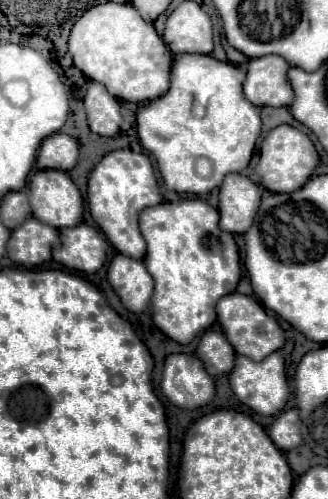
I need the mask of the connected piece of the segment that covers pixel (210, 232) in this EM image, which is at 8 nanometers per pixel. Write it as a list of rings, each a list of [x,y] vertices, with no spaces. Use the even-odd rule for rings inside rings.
[[[183,199],[179,203],[159,203],[155,207],[143,209],[139,217],[139,229],[147,241],[145,265],[155,279],[155,293],[151,299],[153,323],[177,343],[189,343],[193,337],[209,329],[217,319],[215,303],[219,301],[219,297],[233,293],[239,283],[241,265],[239,265],[239,251],[237,251],[235,239],[231,233],[221,231],[217,223],[219,223],[217,209],[213,209],[209,203],[201,199]]]

